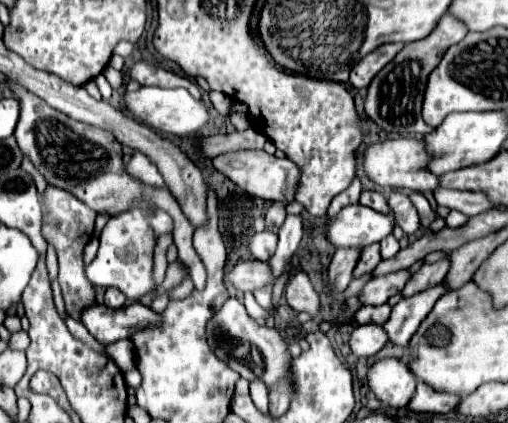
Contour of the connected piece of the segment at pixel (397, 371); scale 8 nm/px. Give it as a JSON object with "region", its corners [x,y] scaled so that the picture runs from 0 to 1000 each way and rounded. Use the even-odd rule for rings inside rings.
{"region":[[[750,849],[730,863],[722,910],[762,962],[797,962],[817,924],[817,891],[785,849]]]}

